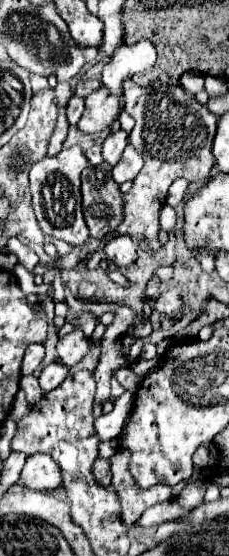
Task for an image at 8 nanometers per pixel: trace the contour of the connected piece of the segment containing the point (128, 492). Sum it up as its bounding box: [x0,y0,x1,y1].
[110,453,172,525]

